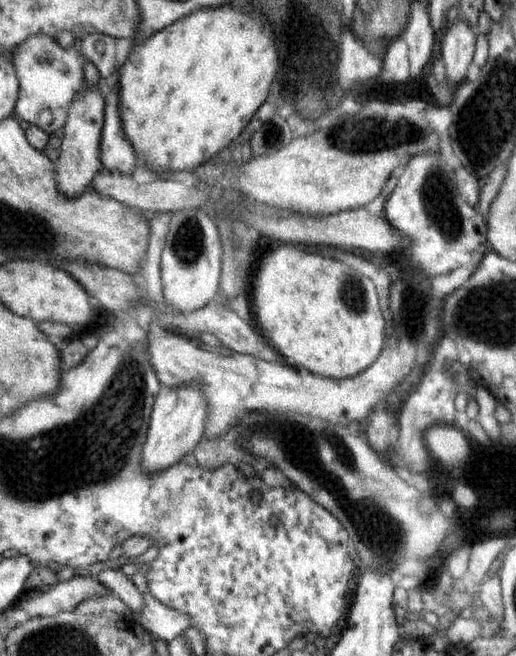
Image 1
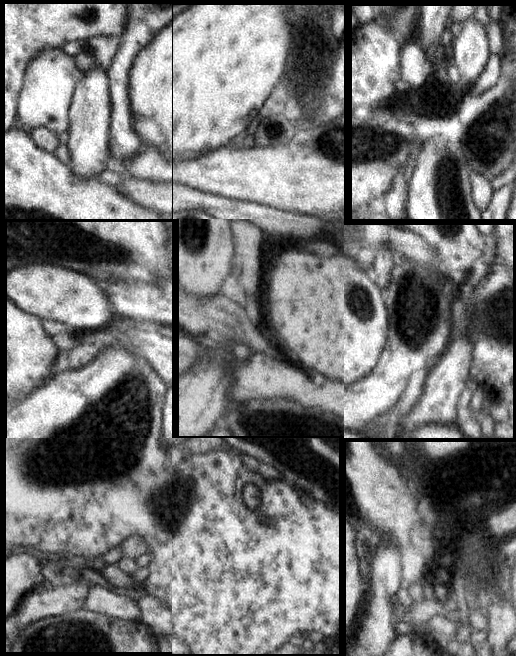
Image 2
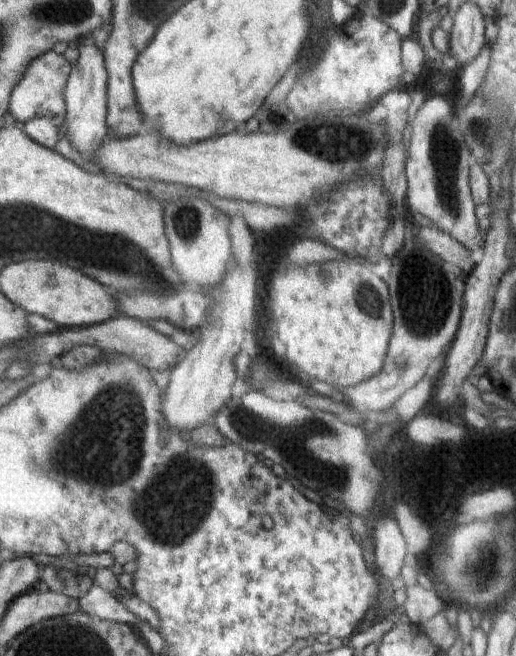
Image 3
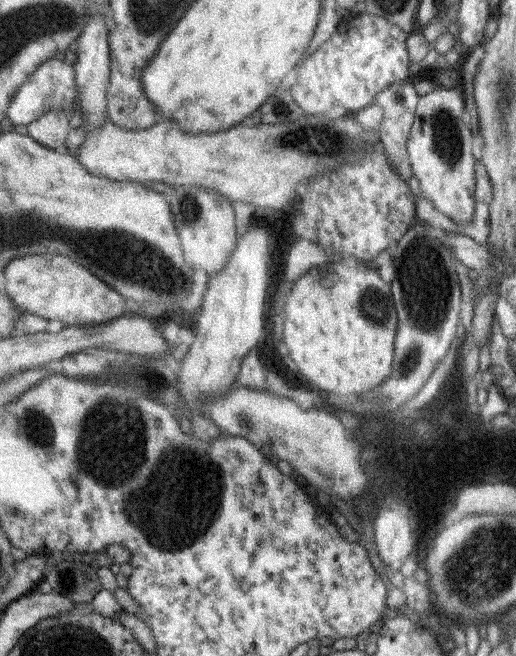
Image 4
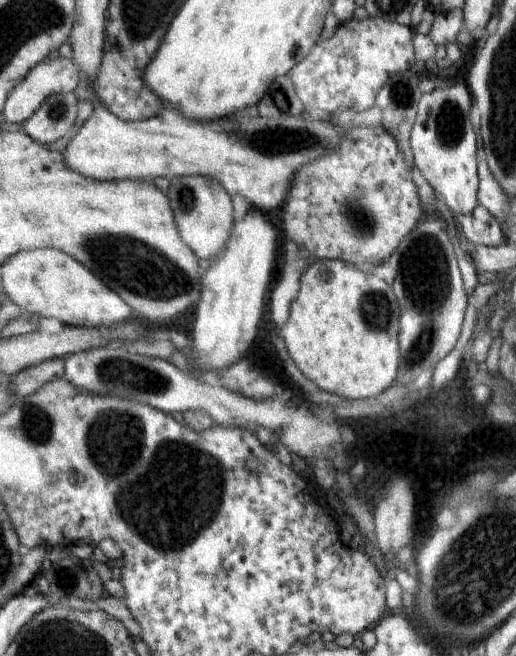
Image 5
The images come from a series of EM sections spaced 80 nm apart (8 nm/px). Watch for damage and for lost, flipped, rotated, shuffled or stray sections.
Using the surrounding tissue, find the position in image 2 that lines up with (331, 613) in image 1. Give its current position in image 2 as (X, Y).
(328, 606)

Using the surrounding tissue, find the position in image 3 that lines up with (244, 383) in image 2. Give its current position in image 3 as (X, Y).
(237, 384)

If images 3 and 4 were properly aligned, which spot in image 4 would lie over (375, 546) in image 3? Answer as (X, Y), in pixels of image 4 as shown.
(376, 548)

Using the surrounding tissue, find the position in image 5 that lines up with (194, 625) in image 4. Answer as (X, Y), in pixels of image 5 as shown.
(194, 621)

